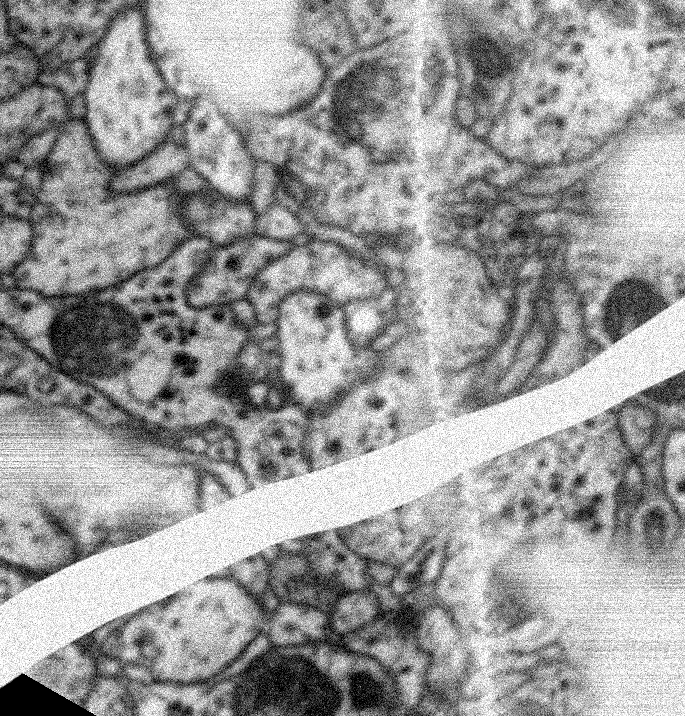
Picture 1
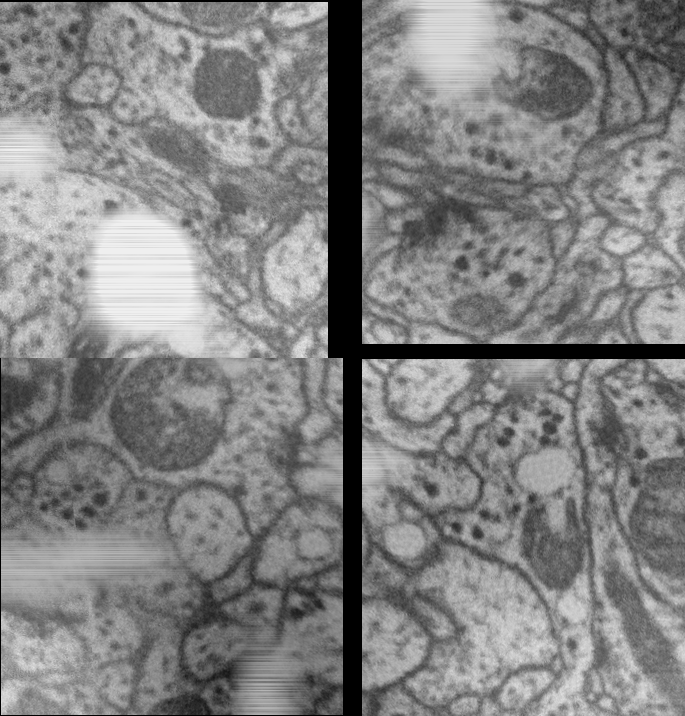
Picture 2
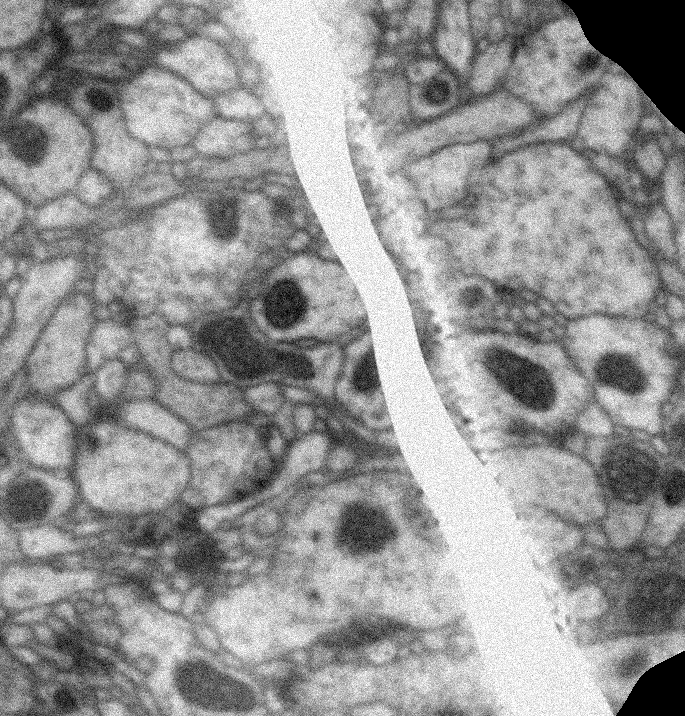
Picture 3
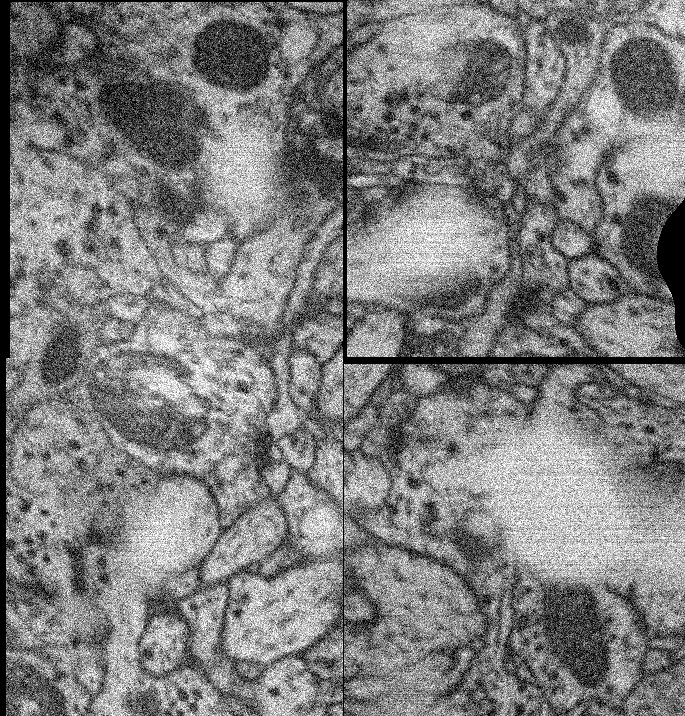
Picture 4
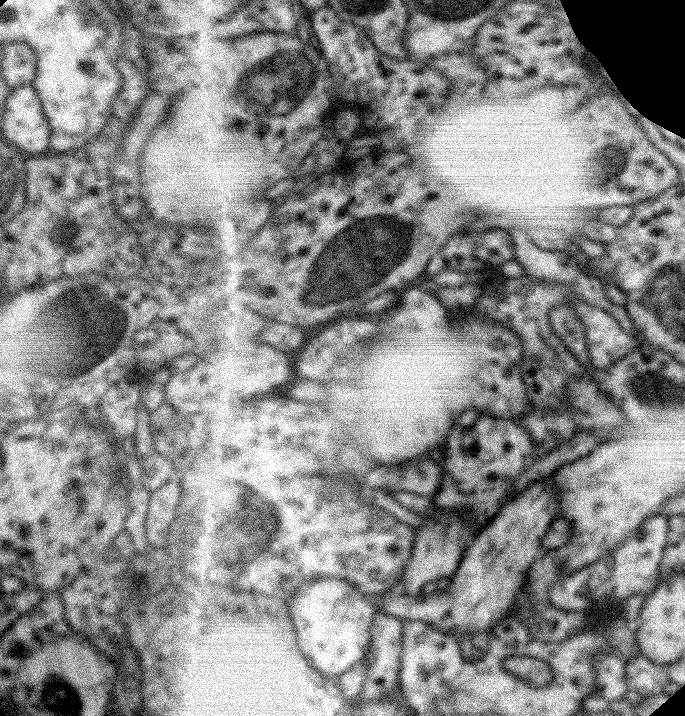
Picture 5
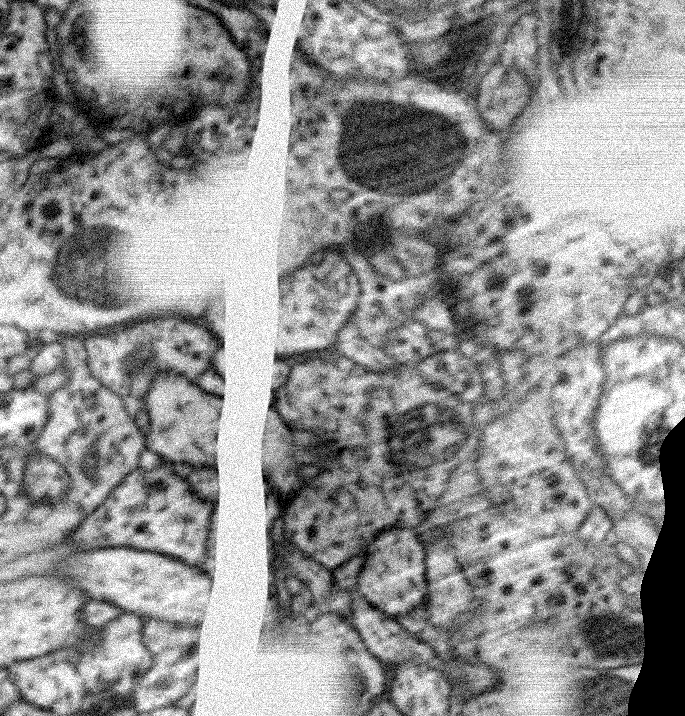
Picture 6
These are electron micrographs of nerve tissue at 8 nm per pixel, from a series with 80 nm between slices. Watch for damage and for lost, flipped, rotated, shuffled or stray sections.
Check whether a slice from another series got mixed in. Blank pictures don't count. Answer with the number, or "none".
3

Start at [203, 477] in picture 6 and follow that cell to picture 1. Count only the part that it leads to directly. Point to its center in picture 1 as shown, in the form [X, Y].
[278, 225]

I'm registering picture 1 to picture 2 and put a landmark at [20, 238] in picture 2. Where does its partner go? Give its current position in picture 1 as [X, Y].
[602, 32]

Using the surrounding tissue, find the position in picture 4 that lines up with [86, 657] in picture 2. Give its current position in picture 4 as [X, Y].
[62, 633]

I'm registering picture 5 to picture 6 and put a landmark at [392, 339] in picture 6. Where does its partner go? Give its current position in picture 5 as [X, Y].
[184, 448]

